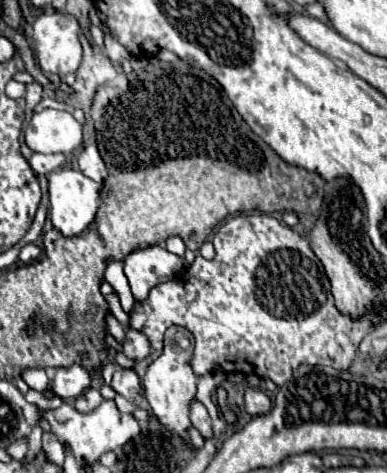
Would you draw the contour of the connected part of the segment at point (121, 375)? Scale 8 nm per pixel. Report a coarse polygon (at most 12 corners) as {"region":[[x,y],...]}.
{"region":[[116,370],[112,388],[134,404],[142,400],[136,370]]}

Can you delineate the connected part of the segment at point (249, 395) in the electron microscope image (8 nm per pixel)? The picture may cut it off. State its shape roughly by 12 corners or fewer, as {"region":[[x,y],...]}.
{"region":[[246,388],[244,404],[248,414],[268,414],[272,400]]}

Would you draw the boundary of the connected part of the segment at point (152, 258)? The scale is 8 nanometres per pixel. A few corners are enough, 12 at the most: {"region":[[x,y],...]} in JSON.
{"region":[[164,246],[132,252],[124,272],[136,300],[188,262]]}

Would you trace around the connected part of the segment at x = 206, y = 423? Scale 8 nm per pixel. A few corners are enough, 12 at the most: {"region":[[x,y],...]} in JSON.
{"region":[[192,402],[190,420],[204,440],[212,438],[212,420],[200,402]]}

